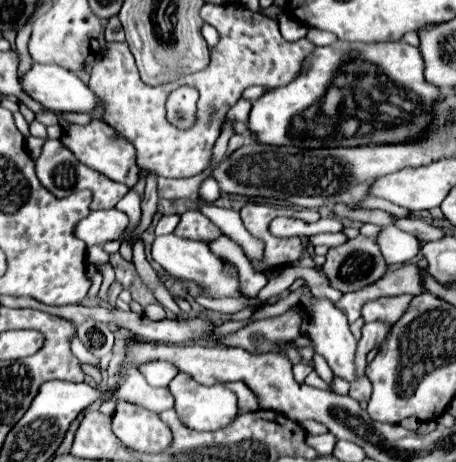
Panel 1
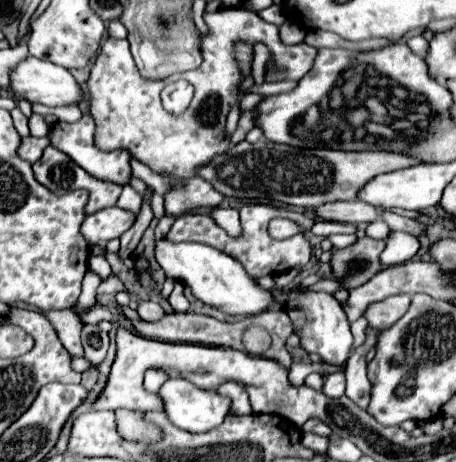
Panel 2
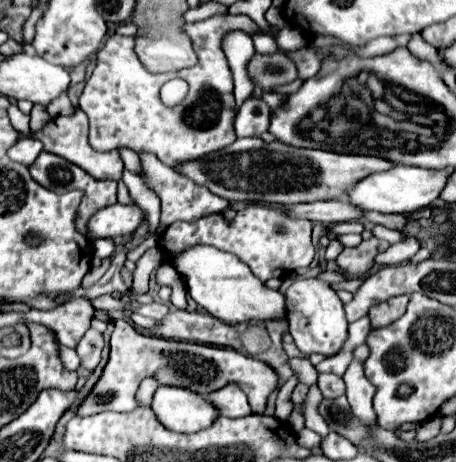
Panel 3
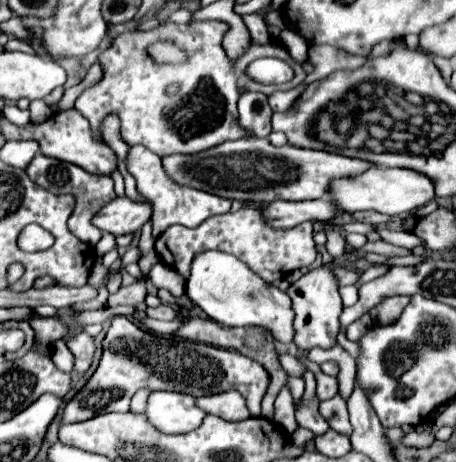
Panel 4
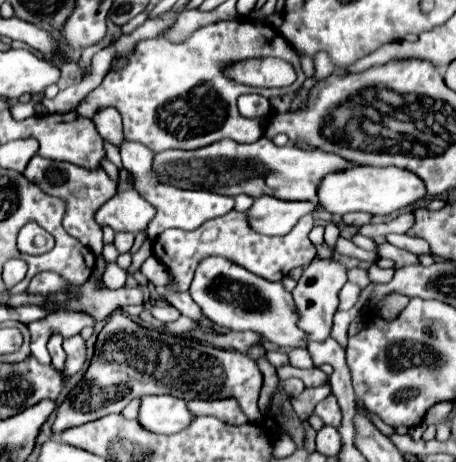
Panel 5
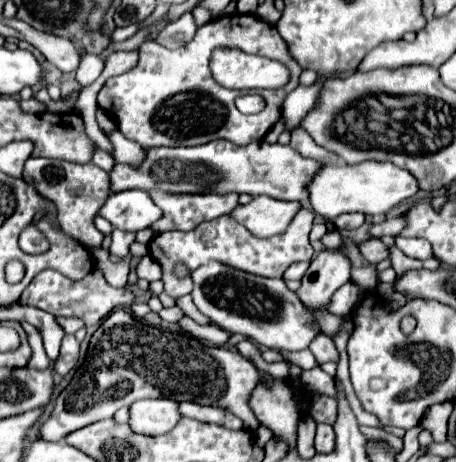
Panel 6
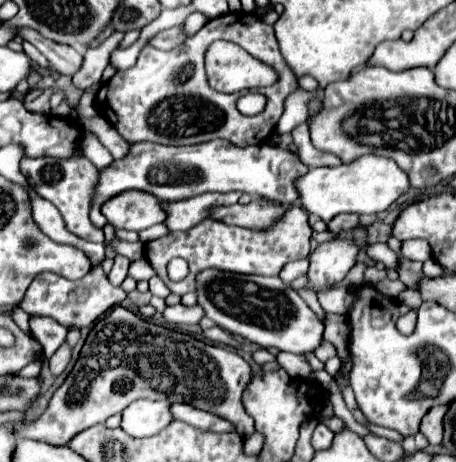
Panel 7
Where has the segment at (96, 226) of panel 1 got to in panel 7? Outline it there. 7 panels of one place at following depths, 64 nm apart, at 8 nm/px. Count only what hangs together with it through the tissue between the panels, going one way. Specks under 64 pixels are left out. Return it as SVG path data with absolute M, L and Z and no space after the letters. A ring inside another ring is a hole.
M126 190L112 196L102 204L102 214L114 228L136 232L166 220L164 202L142 190Z

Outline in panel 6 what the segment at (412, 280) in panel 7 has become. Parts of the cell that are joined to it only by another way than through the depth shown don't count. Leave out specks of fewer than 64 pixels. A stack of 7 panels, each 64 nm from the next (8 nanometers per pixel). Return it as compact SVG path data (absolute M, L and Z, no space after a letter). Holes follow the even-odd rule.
M390 248L390 260L392 260L392 268L396 270L398 276L404 276L404 272L408 272L408 270L422 268L422 262L420 262L420 260L408 258L408 256L402 254L398 248Z

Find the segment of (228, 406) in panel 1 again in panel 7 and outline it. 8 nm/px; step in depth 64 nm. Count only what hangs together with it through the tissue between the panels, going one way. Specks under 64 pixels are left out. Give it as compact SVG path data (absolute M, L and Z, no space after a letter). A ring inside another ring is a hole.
M136 400L122 412L120 428L134 438L146 438L158 434L172 422L168 402L152 402L152 400Z

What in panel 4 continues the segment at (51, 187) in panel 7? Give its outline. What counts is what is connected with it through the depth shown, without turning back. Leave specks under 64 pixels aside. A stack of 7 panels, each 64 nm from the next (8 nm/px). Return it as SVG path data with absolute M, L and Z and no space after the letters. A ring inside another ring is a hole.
M36 154L34 160L30 162L30 168L26 168L28 176L42 188L54 192L54 188L60 188L62 194L72 194L76 204L74 204L74 210L68 218L68 230L74 232L76 238L84 240L86 244L90 244L92 248L100 242L102 234L98 232L96 226L92 226L92 216L104 206L108 204L112 198L116 198L114 194L114 182L110 176L104 176L104 174L90 174L86 170L82 170L80 166L74 166L74 164L68 164L68 162L62 162L62 160L56 160L56 158L48 158L44 154Z

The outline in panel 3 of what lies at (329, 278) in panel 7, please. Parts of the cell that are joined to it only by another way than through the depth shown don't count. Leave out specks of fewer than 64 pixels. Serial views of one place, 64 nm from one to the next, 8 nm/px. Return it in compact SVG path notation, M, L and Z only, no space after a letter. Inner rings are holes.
M314 276L304 280L294 280L286 288L286 308L288 308L290 334L302 354L320 352L324 356L334 356L340 352L346 340L348 322L344 318L344 304L340 302L330 282L314 278Z

